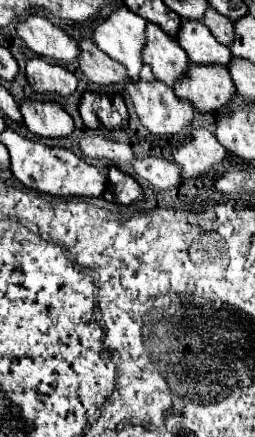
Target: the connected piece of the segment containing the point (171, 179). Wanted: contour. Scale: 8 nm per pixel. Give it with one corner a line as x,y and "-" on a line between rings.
140,158
134,160
134,170
140,178
146,178
148,182
152,182
154,186
160,188
170,188
174,186
178,180
178,166
170,164
168,160
160,160
160,158

